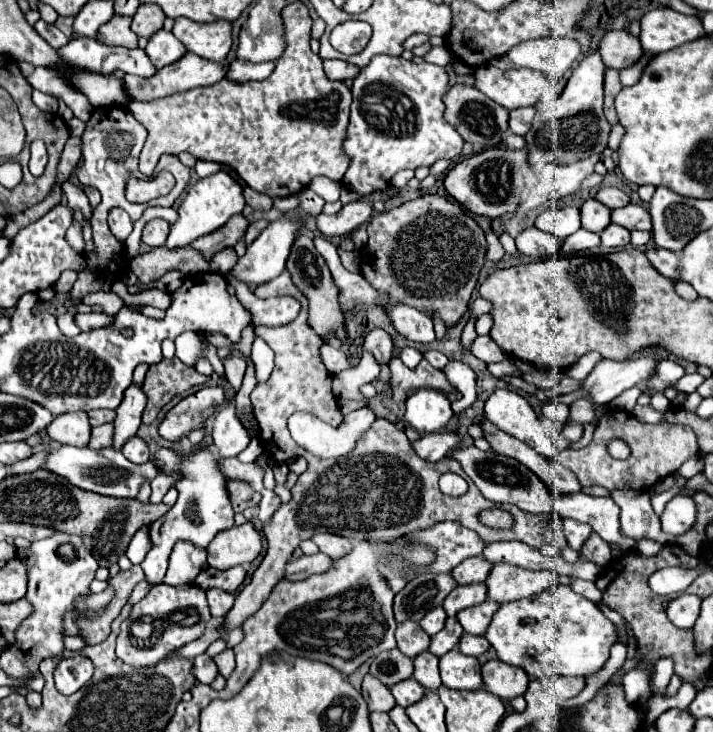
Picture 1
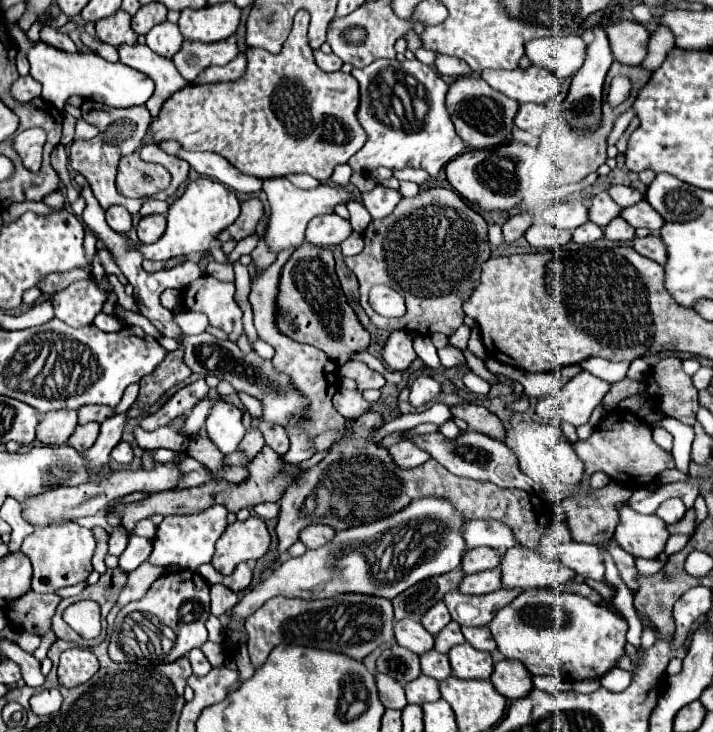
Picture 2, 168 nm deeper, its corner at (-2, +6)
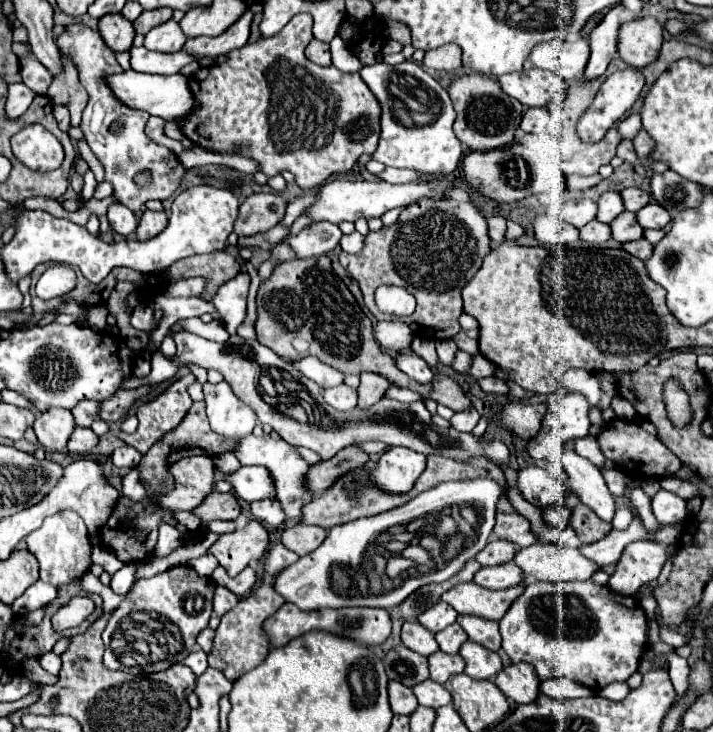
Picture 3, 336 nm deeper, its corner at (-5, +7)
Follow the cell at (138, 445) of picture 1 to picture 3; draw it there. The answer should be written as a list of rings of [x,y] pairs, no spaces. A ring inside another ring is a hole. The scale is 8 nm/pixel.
[[[122,446],[112,452],[112,462],[118,468],[134,468],[140,460],[142,460],[142,454],[130,446]]]

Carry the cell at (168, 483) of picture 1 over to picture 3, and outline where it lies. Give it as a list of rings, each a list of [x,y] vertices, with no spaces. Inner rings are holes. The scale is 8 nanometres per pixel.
[[[266,498],[266,500],[258,500],[252,504],[252,514],[258,522],[264,522],[272,528],[280,526],[286,520],[286,514],[280,506],[280,502],[276,502],[276,498]]]

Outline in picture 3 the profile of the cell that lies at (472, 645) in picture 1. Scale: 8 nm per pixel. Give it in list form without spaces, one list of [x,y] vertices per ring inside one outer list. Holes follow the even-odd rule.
[[[460,616],[458,624],[466,630],[466,634],[468,634],[470,640],[482,644],[484,648],[490,648],[492,652],[500,650],[498,622],[476,618],[476,616]]]

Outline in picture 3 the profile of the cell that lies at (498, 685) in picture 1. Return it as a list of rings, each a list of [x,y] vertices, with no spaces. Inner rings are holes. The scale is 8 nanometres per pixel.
[[[526,662],[510,664],[502,668],[494,680],[494,684],[502,690],[502,694],[516,704],[530,704],[538,696],[540,678],[534,674],[534,668]]]

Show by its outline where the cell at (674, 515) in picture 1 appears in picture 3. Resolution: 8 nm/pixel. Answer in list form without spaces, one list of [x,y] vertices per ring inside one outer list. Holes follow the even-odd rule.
[[[660,490],[654,498],[652,498],[652,510],[654,516],[660,524],[672,524],[678,522],[682,518],[686,518],[686,500],[682,500],[680,496],[676,496],[674,492],[668,490]]]

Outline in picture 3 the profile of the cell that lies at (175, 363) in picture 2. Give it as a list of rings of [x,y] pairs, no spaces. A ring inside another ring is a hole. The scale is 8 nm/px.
[[[146,384],[140,386],[136,390],[120,390],[118,398],[112,398],[110,402],[102,402],[100,404],[100,418],[106,422],[118,422],[122,420],[134,406],[134,402],[142,396],[148,396],[152,392],[154,384]]]

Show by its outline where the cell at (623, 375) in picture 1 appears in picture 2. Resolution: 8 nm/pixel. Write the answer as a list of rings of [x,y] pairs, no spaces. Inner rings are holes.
[[[581,371],[577,377],[567,381],[559,393],[561,409],[563,409],[561,421],[571,423],[573,427],[585,425],[593,409],[603,401],[607,391],[609,391],[609,383],[587,371]]]

